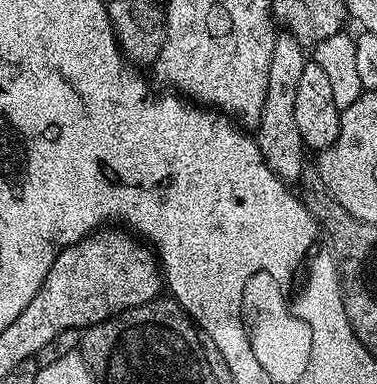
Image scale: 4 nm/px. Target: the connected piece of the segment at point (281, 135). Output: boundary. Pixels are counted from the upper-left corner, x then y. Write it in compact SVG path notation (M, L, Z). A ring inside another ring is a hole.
M278 36L275 51L271 51L271 72L267 78L267 103L263 103L261 122L255 130L255 140L267 167L286 183L300 182L301 173L307 167L307 150L295 124L295 95L303 67L307 60L306 50L294 37Z

